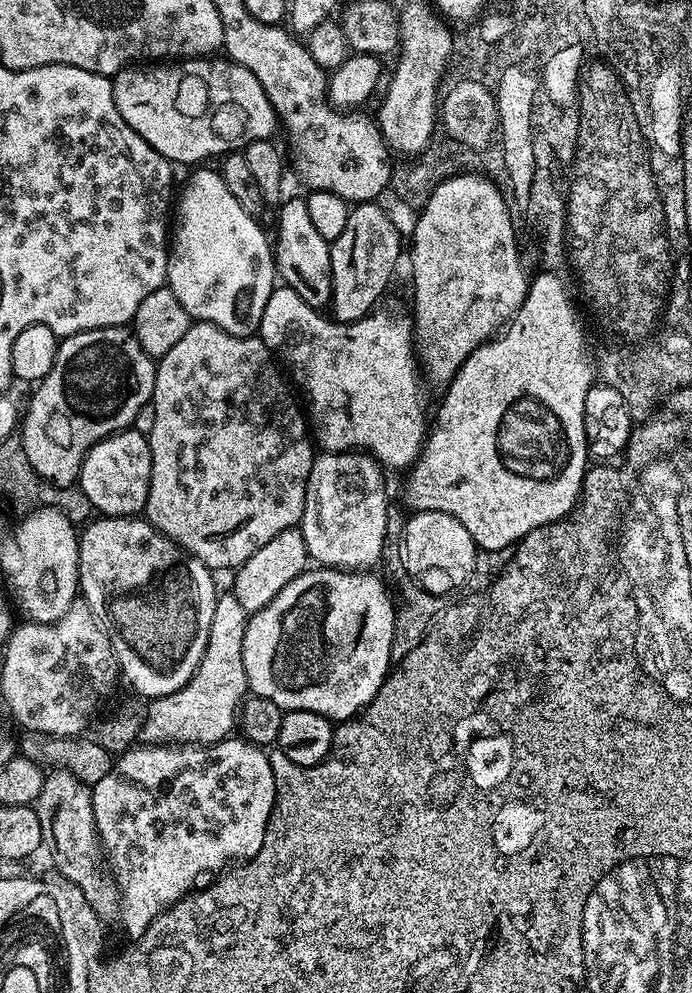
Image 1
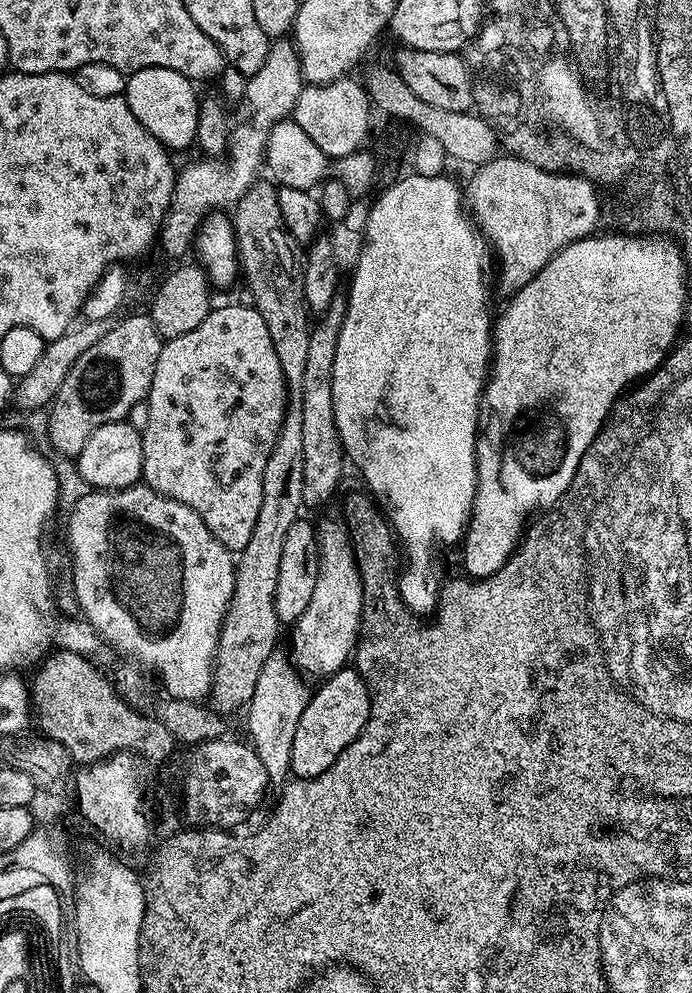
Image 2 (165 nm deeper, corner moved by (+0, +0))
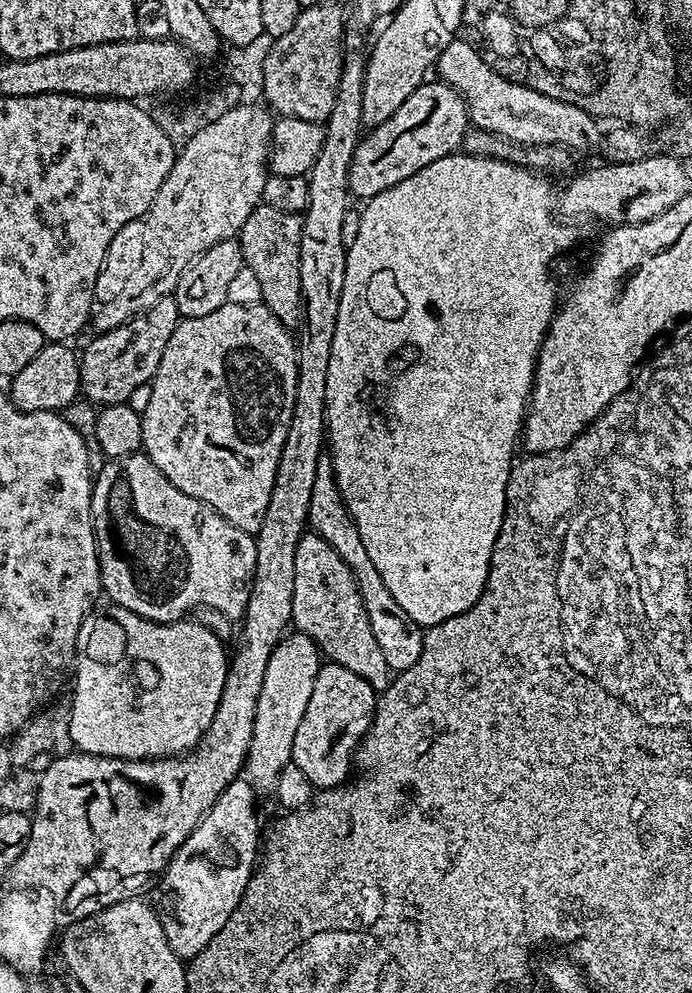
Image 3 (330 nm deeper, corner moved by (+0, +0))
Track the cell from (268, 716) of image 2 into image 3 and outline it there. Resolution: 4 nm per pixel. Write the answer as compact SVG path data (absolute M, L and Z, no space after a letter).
M239 778L230 782L161 873L158 882L160 898L159 903L157 902L162 915L161 924L171 949L180 959L191 960L201 953L220 933L222 926L226 926L226 922L240 905L246 886L257 867L258 853L262 848L260 820L256 817L256 799L258 793L247 779Z

